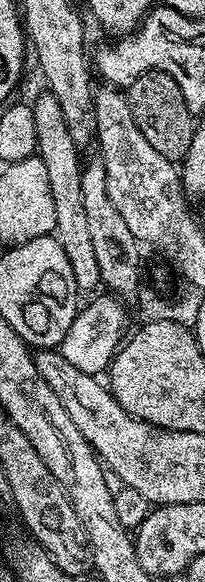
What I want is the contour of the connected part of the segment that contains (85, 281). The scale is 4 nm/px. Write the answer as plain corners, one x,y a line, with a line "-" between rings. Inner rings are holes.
71,123
64,126
64,134
37,134
37,155
44,162
48,171
49,186
52,187
52,198
56,205
57,226
55,233
59,244
64,248
72,266
75,284
79,291
94,289
101,285
99,263
96,252
92,250
92,238
88,231
88,218
84,211
83,194
81,190
82,161
78,156
75,133

